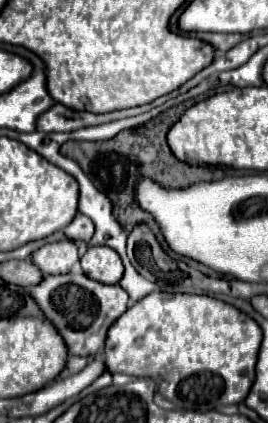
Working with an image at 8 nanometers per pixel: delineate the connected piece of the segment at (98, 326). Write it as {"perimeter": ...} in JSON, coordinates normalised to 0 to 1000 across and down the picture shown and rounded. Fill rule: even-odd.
{"perimeter":[[[313,645],[157,650],[157,664],[112,678],[119,707],[142,716],[164,749],[201,764],[231,792],[254,839],[328,844],[388,820],[396,783],[478,730],[478,697],[448,674],[388,674],[328,660]]]}

